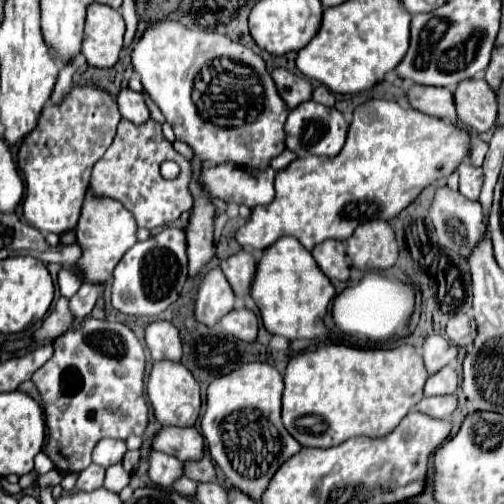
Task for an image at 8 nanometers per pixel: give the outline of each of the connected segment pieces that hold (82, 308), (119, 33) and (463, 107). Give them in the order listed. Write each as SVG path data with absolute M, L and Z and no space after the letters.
M81 285L81 289L71 297L69 309L75 319L83 319L91 313L99 293L103 291L103 285Z
M93 1L87 7L85 37L81 47L85 61L101 69L113 67L119 59L119 51L123 49L123 33L125 23L119 11Z
M485 79L463 81L455 89L455 107L459 119L477 133L485 133L495 125L497 99Z

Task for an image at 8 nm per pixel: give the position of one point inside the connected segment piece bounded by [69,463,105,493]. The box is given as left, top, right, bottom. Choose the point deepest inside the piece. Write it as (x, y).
(92, 477)

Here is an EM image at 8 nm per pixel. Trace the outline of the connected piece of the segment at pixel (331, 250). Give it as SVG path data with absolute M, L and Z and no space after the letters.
M337 239L323 241L323 243L315 245L315 249L311 253L313 253L317 265L321 267L321 271L329 279L339 279L339 281L349 279L349 265L345 261L345 243L343 241L337 241Z

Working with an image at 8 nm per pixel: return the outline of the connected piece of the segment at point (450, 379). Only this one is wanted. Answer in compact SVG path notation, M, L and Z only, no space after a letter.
M445 367L439 373L431 375L425 383L425 397L435 397L435 395L453 395L459 387L459 379L453 367Z

